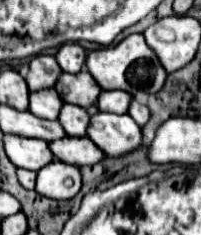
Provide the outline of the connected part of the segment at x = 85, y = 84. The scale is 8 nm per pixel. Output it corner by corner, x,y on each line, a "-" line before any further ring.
86,69
76,75
62,73
62,77
58,79
54,89
64,99
64,103
72,103
72,105
78,105
84,109
94,105
98,101
98,93
102,93
98,83

